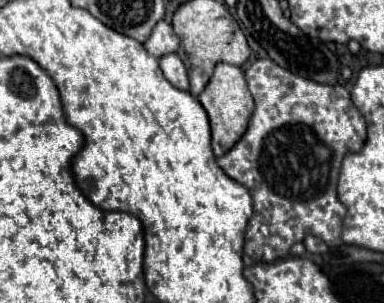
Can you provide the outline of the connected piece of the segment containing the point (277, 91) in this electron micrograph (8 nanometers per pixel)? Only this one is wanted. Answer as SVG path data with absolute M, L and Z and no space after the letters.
M270 59L254 61L246 71L246 83L256 101L254 115L234 149L224 157L218 157L218 165L224 173L242 183L254 199L254 215L246 227L244 253L258 263L272 263L284 259L290 253L290 247L306 235L320 237L328 247L342 245L340 235L346 207L336 197L340 163L348 151L360 151L366 141L366 121L352 103L348 89L342 85L318 85L316 81L306 81L280 65L274 65Z

